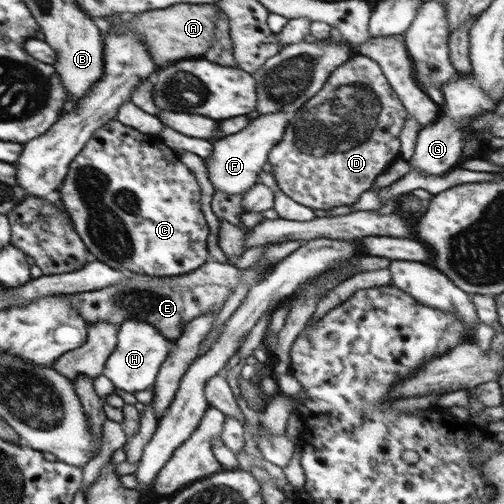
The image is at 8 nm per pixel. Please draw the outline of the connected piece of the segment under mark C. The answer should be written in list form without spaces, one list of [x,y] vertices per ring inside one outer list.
[[[109,120],[103,127],[100,127],[90,140],[86,142],[82,152],[80,152],[72,162],[66,178],[59,188],[60,197],[63,200],[64,208],[69,212],[72,225],[79,237],[83,240],[86,248],[92,254],[94,260],[106,263],[110,268],[124,269],[137,274],[147,276],[174,277],[184,275],[200,268],[206,261],[210,260],[207,248],[206,237],[210,232],[208,223],[200,210],[200,187],[194,177],[194,173],[180,162],[174,149],[170,149],[158,136],[149,135],[134,128],[130,128],[118,120]]]

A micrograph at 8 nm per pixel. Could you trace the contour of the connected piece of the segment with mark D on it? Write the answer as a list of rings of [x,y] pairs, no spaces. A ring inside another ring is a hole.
[[[353,53],[344,64],[335,68],[324,86],[291,116],[282,140],[269,154],[275,181],[281,191],[313,210],[332,210],[354,204],[371,188],[383,170],[400,157],[400,131],[407,110],[390,86],[380,65],[368,56]]]

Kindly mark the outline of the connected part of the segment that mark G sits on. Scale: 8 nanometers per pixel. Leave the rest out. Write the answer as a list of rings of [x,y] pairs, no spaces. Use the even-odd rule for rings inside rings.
[[[458,74],[456,80],[447,82],[441,89],[445,104],[436,122],[422,128],[418,133],[414,156],[409,164],[424,174],[442,175],[459,165],[459,156],[462,153],[460,143],[469,134],[469,122],[478,115],[488,112],[496,106],[484,91],[478,80],[470,74]]]

